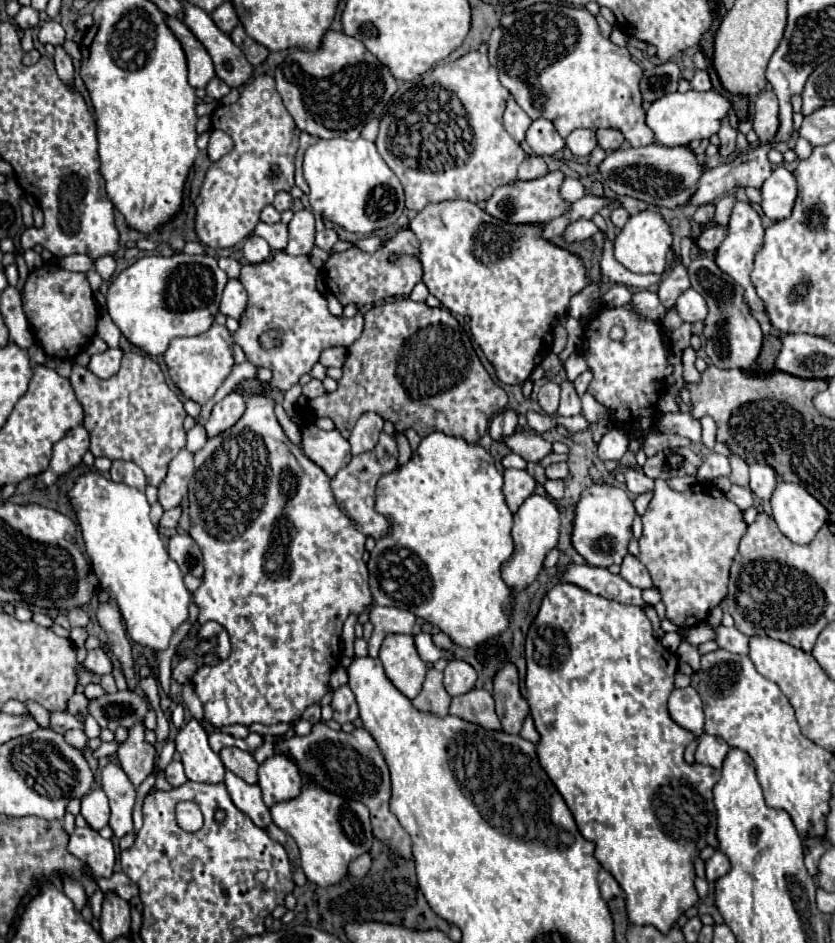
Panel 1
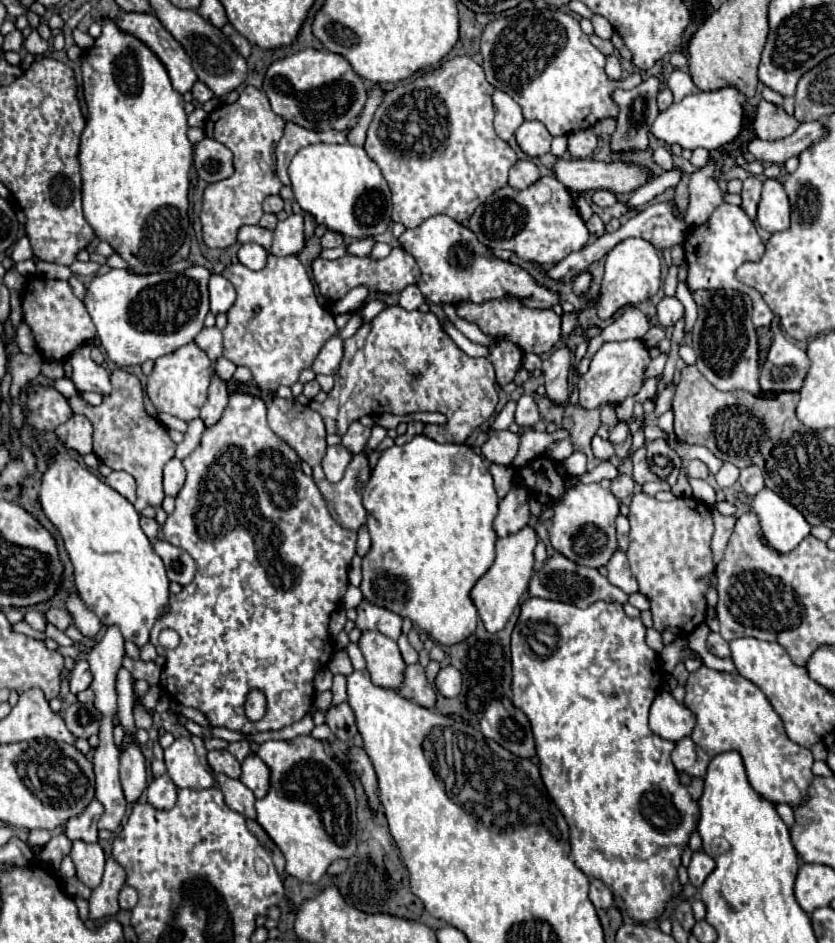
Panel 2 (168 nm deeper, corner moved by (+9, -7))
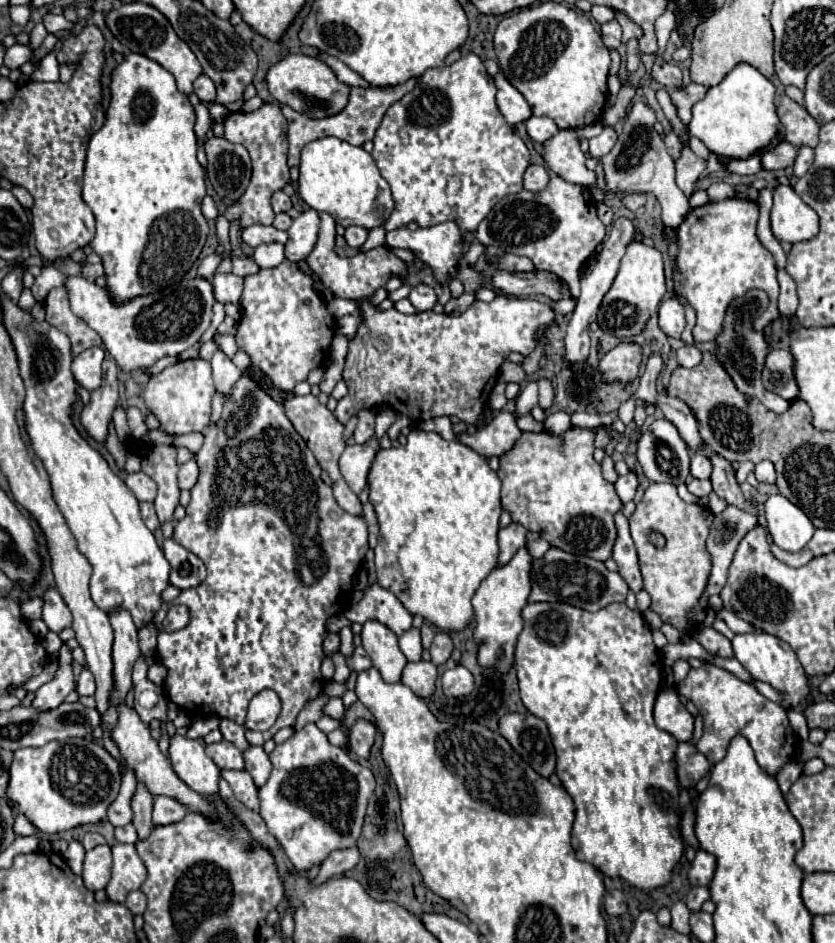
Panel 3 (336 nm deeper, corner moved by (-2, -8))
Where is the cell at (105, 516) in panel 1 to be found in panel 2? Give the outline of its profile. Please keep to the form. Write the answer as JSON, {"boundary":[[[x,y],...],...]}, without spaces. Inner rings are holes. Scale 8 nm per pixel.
{"boundary":[[[52,451],[48,469],[42,475],[40,485],[40,503],[46,517],[54,523],[54,527],[62,533],[64,547],[70,555],[74,565],[74,581],[76,589],[86,603],[86,607],[104,623],[104,625],[118,625],[126,641],[134,641],[142,647],[148,637],[154,621],[168,605],[168,577],[164,571],[162,559],[154,553],[148,537],[140,529],[138,511],[134,505],[124,499],[118,491],[108,487],[104,479],[90,473],[82,463],[78,463],[70,453]]]}

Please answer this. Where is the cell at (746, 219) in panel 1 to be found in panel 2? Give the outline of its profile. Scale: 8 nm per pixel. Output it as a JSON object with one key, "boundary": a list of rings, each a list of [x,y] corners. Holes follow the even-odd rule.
{"boundary":[[[722,203],[714,209],[714,213],[702,225],[694,225],[686,233],[686,239],[684,239],[684,259],[688,265],[686,285],[688,285],[690,293],[694,293],[698,289],[706,289],[706,291],[736,289],[736,291],[748,293],[754,301],[754,325],[756,327],[768,327],[772,321],[770,307],[766,305],[766,301],[762,299],[762,295],[756,289],[746,287],[744,283],[740,283],[736,279],[736,269],[742,263],[760,261],[762,255],[764,255],[764,243],[758,237],[756,227],[746,217],[746,213],[736,205]]]}

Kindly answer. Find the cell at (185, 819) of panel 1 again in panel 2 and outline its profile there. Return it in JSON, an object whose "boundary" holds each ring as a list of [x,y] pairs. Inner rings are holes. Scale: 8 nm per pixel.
{"boundary":[[[168,775],[156,777],[146,789],[146,799],[156,809],[162,809],[162,811],[172,809],[176,801],[176,785],[170,781]]]}

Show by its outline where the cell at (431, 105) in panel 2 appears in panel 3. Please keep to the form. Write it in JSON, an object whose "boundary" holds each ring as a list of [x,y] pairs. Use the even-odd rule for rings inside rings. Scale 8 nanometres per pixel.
{"boundary":[[[471,52],[471,54],[463,56],[463,58],[459,58],[457,62],[453,62],[451,66],[439,66],[439,68],[427,70],[427,72],[419,78],[417,86],[387,110],[387,114],[383,116],[383,122],[381,122],[381,126],[377,128],[377,134],[375,134],[375,138],[373,138],[375,148],[373,148],[373,152],[371,152],[371,156],[373,156],[373,160],[375,160],[375,164],[377,164],[379,172],[381,172],[381,176],[383,176],[383,178],[389,182],[389,186],[391,186],[393,200],[395,200],[395,210],[393,210],[391,218],[385,222],[385,230],[387,230],[387,232],[397,230],[397,228],[405,228],[409,222],[417,222],[419,226],[433,226],[433,224],[441,224],[441,222],[447,222],[447,220],[457,222],[457,226],[459,226],[463,232],[475,232],[477,226],[479,226],[479,222],[489,214],[489,210],[491,210],[501,198],[505,198],[507,194],[517,194],[517,192],[523,190],[523,172],[525,172],[525,168],[529,166],[529,150],[527,150],[525,142],[513,132],[513,128],[509,128],[507,122],[503,120],[503,116],[501,116],[499,108],[497,108],[497,102],[495,102],[495,92],[497,92],[497,88],[495,88],[493,78],[487,74],[487,70],[485,70],[481,58]]]}

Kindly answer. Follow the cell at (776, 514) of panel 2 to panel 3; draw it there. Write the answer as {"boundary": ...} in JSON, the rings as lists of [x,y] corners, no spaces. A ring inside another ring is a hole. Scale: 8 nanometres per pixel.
{"boundary":[[[771,494],[765,500],[765,512],[769,532],[779,548],[787,552],[799,552],[811,540],[815,526],[805,516],[805,512],[791,504],[785,496]]]}

